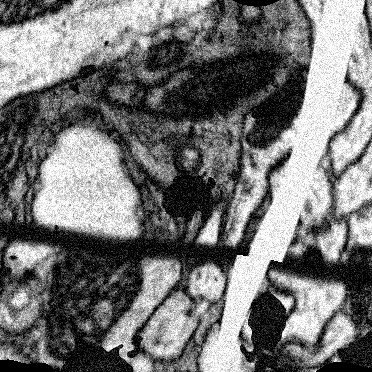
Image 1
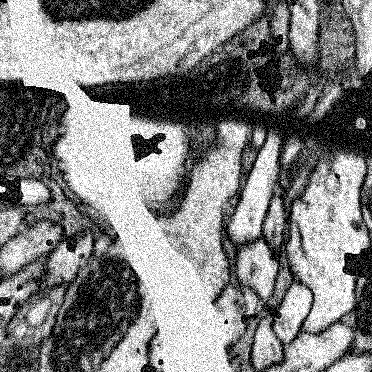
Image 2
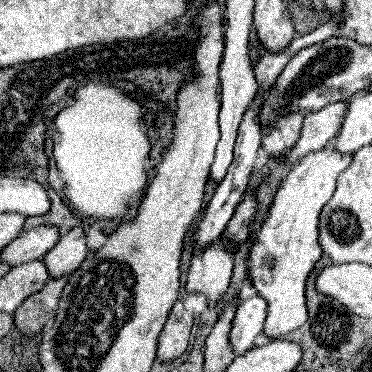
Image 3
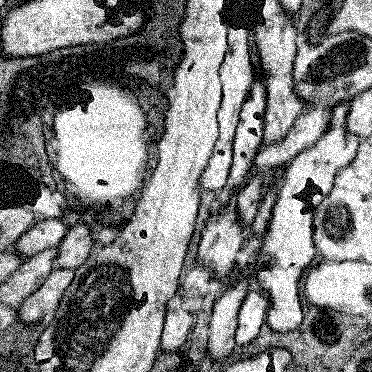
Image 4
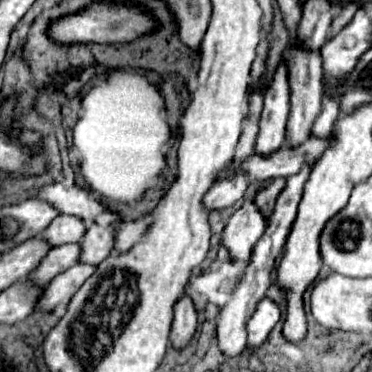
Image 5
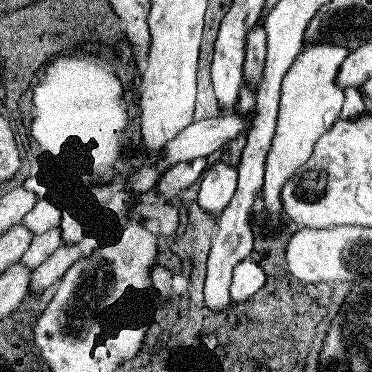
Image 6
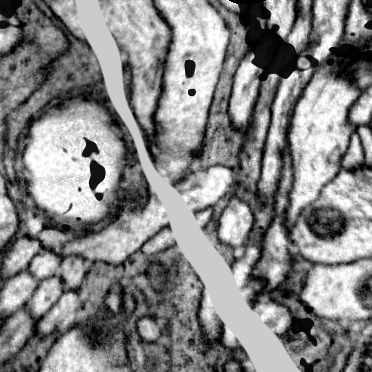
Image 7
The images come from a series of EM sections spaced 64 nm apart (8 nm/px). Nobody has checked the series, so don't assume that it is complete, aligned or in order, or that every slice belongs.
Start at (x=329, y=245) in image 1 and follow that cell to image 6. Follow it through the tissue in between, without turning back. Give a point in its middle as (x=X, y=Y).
(x=310, y=103)

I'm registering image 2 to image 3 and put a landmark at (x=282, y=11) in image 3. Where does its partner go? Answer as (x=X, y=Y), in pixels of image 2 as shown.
(x=316, y=33)

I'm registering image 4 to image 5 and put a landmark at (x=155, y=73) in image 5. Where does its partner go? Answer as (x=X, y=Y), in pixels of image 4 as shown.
(x=130, y=68)

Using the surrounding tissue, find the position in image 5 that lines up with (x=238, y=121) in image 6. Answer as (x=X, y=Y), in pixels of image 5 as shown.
(x=278, y=157)

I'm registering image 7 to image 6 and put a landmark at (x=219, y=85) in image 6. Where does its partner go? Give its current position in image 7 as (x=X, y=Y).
(x=235, y=128)

